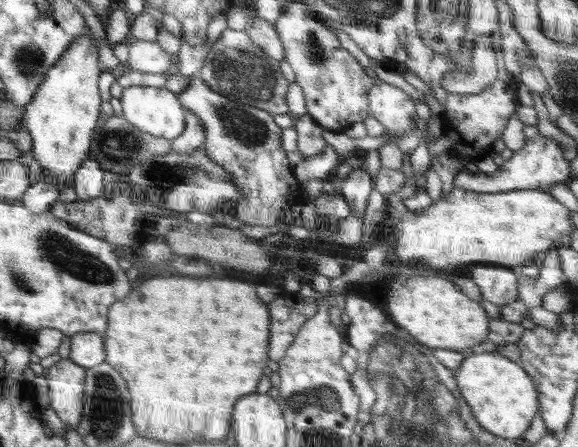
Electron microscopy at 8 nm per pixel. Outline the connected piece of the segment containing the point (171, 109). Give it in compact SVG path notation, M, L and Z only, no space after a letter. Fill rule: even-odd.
M129 86L123 89L119 98L122 104L122 116L136 128L151 134L174 141L185 129L184 108L177 94L166 87Z

